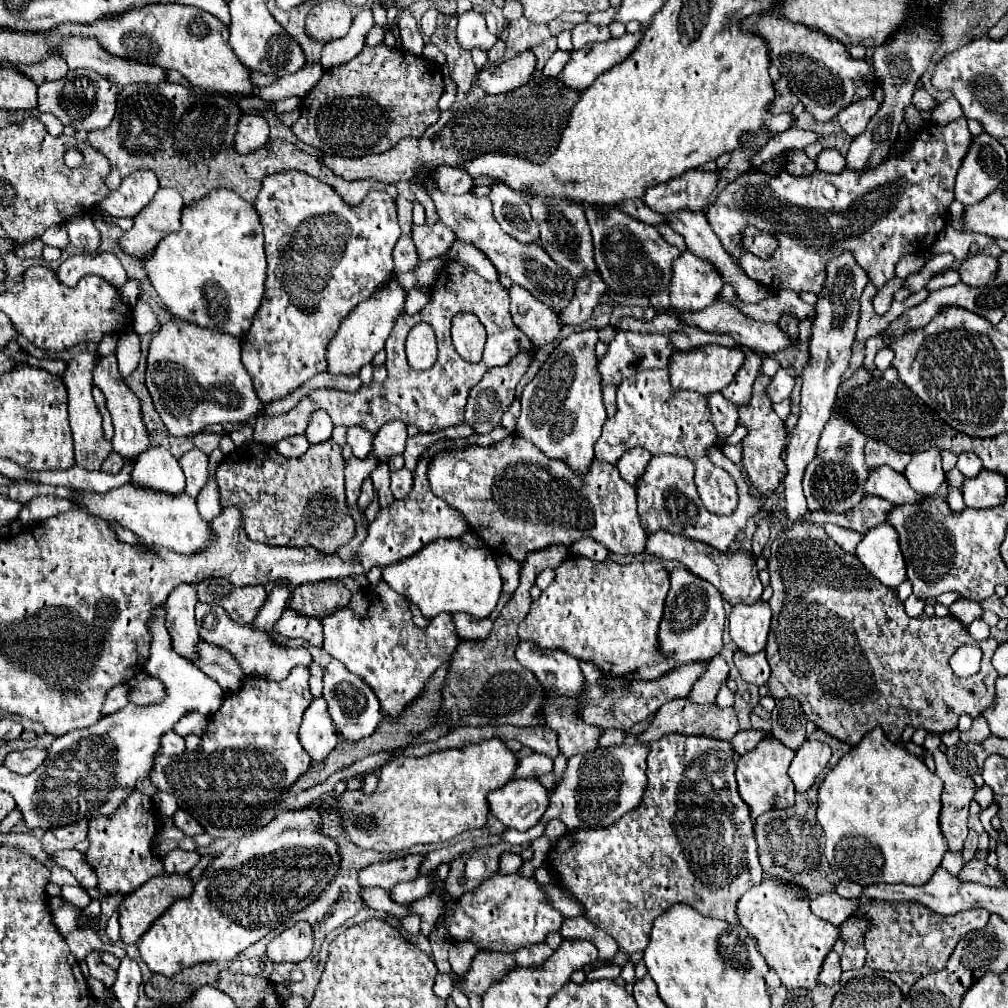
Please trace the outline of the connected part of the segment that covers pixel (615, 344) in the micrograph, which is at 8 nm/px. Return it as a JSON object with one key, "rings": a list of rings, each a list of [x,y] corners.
{"rings":[[[618,333],[608,345],[608,353],[598,361],[598,371],[602,375],[602,385],[620,385],[624,379],[636,375],[644,369],[664,369],[668,367],[668,355],[674,351],[674,345],[664,335],[636,335],[636,333]]]}

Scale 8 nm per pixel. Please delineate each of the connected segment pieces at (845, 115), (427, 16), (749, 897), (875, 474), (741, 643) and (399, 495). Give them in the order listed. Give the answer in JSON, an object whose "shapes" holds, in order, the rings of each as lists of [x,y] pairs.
{"shapes":[[[[874,97],[856,99],[856,103],[850,103],[848,107],[844,107],[838,113],[838,121],[850,137],[856,137],[866,129],[868,121],[876,113],[876,109],[878,109],[878,101]]],[[[428,9],[422,17],[422,23],[420,23],[420,29],[424,35],[432,35],[434,33],[434,27],[436,27],[436,17],[438,17],[438,11],[436,9]]],[[[766,875],[760,885],[746,891],[736,905],[736,917],[738,923],[754,935],[766,963],[780,975],[782,985],[788,989],[814,987],[824,957],[840,939],[840,925],[832,925],[810,911],[810,895],[804,893],[802,885],[784,881],[778,875]]],[[[886,465],[870,469],[868,479],[864,481],[862,489],[864,489],[864,495],[876,495],[876,497],[888,499],[894,505],[922,501],[922,495],[912,491],[908,479]]],[[[756,601],[752,605],[738,603],[732,607],[728,617],[728,629],[732,641],[744,653],[758,653],[766,647],[766,637],[770,629],[770,605],[764,601]]],[[[406,467],[400,471],[394,471],[390,475],[390,489],[394,499],[404,499],[412,489],[412,471],[408,471]]]]}

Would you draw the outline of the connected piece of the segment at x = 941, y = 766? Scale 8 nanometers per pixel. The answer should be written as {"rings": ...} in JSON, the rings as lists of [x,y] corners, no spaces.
{"rings":[[[928,733],[926,749],[934,755],[936,775],[944,781],[940,829],[944,841],[948,843],[948,851],[960,853],[968,837],[968,811],[976,793],[976,783],[970,777],[960,777],[954,773],[946,761],[946,755],[938,751],[938,743],[940,735]]]}

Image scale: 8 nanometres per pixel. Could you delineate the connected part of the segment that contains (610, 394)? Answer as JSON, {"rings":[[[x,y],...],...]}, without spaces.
{"rings":[[[604,387],[604,405],[608,417],[616,413],[616,387]]]}

